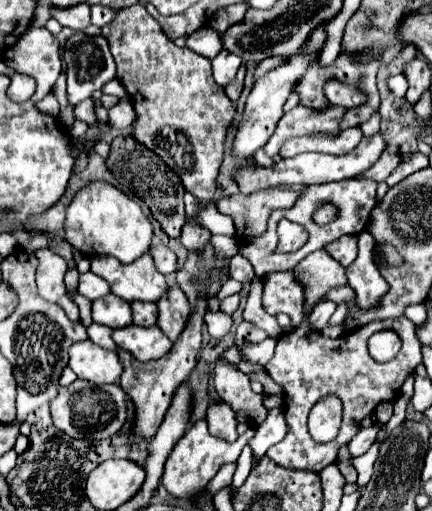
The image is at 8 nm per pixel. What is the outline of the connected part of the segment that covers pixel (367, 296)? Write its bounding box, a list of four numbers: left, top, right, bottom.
[346,231,388,311]

